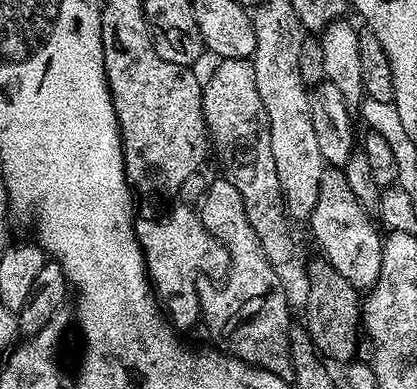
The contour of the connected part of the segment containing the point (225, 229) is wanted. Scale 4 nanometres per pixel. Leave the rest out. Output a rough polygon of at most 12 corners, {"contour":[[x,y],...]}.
{"contour":[[217,177],[198,206],[202,225],[228,251],[227,271],[203,312],[217,348],[246,297],[274,285],[242,205],[242,193]]}

